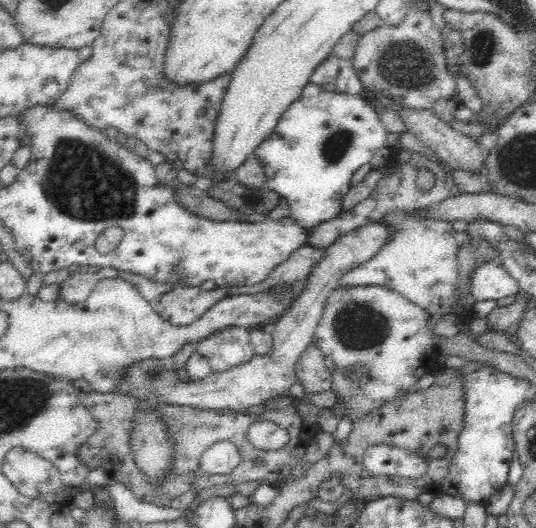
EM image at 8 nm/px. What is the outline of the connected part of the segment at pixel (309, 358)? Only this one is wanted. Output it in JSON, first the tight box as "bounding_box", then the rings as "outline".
{"bounding_box":[295,344,331,393],"outline":[[[311,344],[295,362],[295,378],[305,393],[323,392],[331,388],[331,372],[325,365],[321,349]]]}

